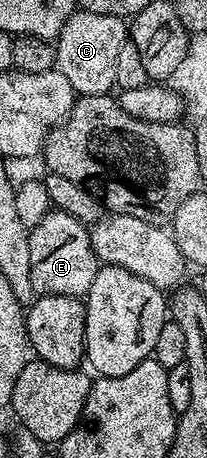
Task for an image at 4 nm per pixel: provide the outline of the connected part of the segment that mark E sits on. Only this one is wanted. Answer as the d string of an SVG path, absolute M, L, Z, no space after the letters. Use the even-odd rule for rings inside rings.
M52 208L46 217L28 231L30 244L30 284L33 295L58 294L83 299L94 276L102 265L96 259L96 250L92 247L89 227L74 216Z

